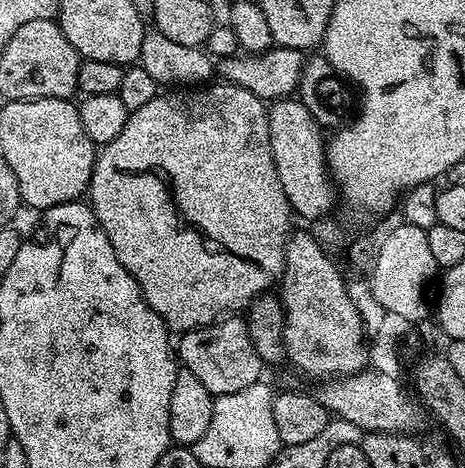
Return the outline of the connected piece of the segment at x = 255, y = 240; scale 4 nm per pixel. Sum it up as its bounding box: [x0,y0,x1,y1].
[89,82,293,334]

